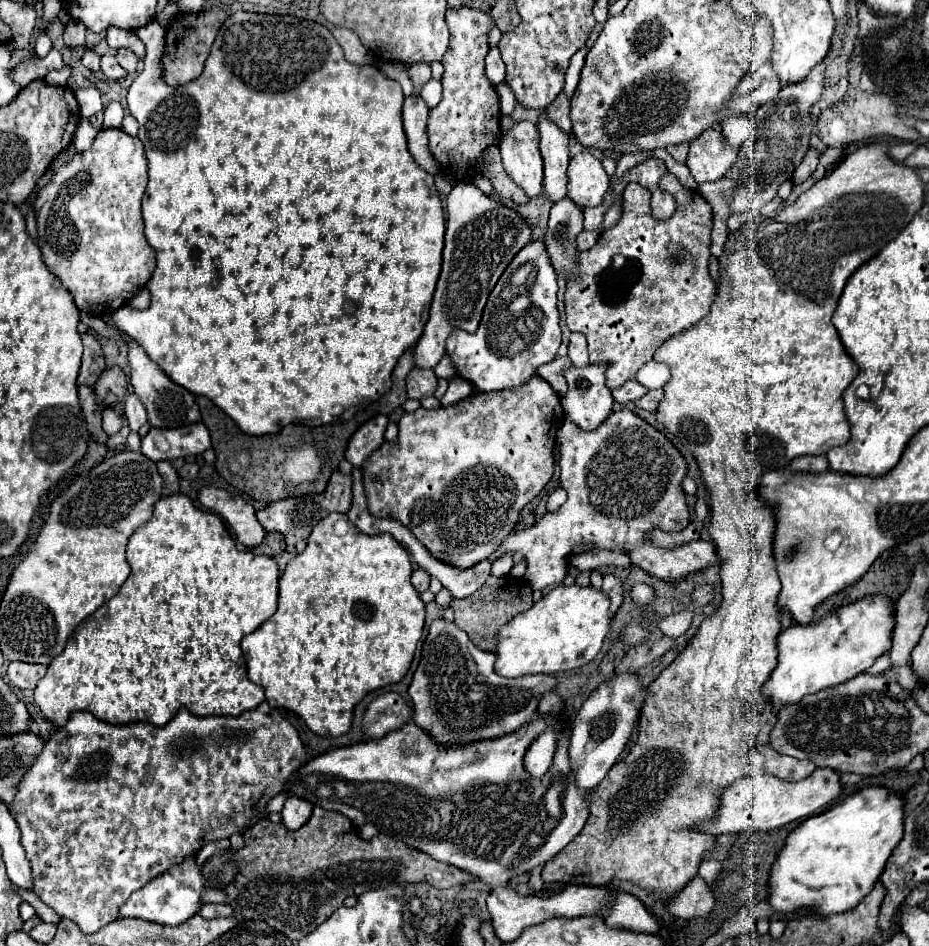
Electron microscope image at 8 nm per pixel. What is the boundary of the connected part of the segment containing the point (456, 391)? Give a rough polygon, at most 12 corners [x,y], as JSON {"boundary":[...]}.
{"boundary":[[455,376],[440,403],[442,406],[471,396],[473,386]]}

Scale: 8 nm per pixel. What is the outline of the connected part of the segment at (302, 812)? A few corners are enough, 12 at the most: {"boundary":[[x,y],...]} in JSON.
{"boundary":[[297,796],[285,800],[283,824],[297,830],[309,820],[313,804]]}

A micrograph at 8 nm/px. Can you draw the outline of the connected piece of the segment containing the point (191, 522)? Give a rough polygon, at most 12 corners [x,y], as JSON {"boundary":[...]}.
{"boundary":[[165,496],[35,688],[163,726],[265,700],[241,638],[279,566]]}

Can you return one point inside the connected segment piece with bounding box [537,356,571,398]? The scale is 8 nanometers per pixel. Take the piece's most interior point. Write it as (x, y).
(553, 371)

